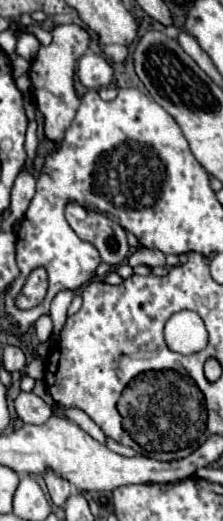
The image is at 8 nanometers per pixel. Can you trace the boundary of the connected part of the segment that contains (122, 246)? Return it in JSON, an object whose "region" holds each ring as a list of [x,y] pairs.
{"region":[[[71,202],[67,204],[69,212],[69,226],[73,232],[97,248],[101,260],[109,266],[119,266],[129,256],[127,234],[119,226],[117,220],[109,218],[107,214],[85,210],[83,206]]]}

